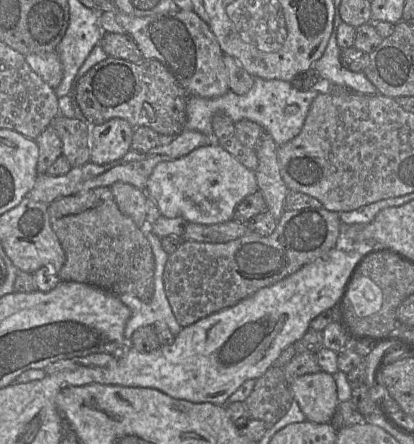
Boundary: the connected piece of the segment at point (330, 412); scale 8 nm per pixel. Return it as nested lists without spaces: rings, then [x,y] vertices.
[[[319,371],[289,378],[293,399],[297,401],[306,420],[330,423],[338,408],[337,385],[332,374]]]

